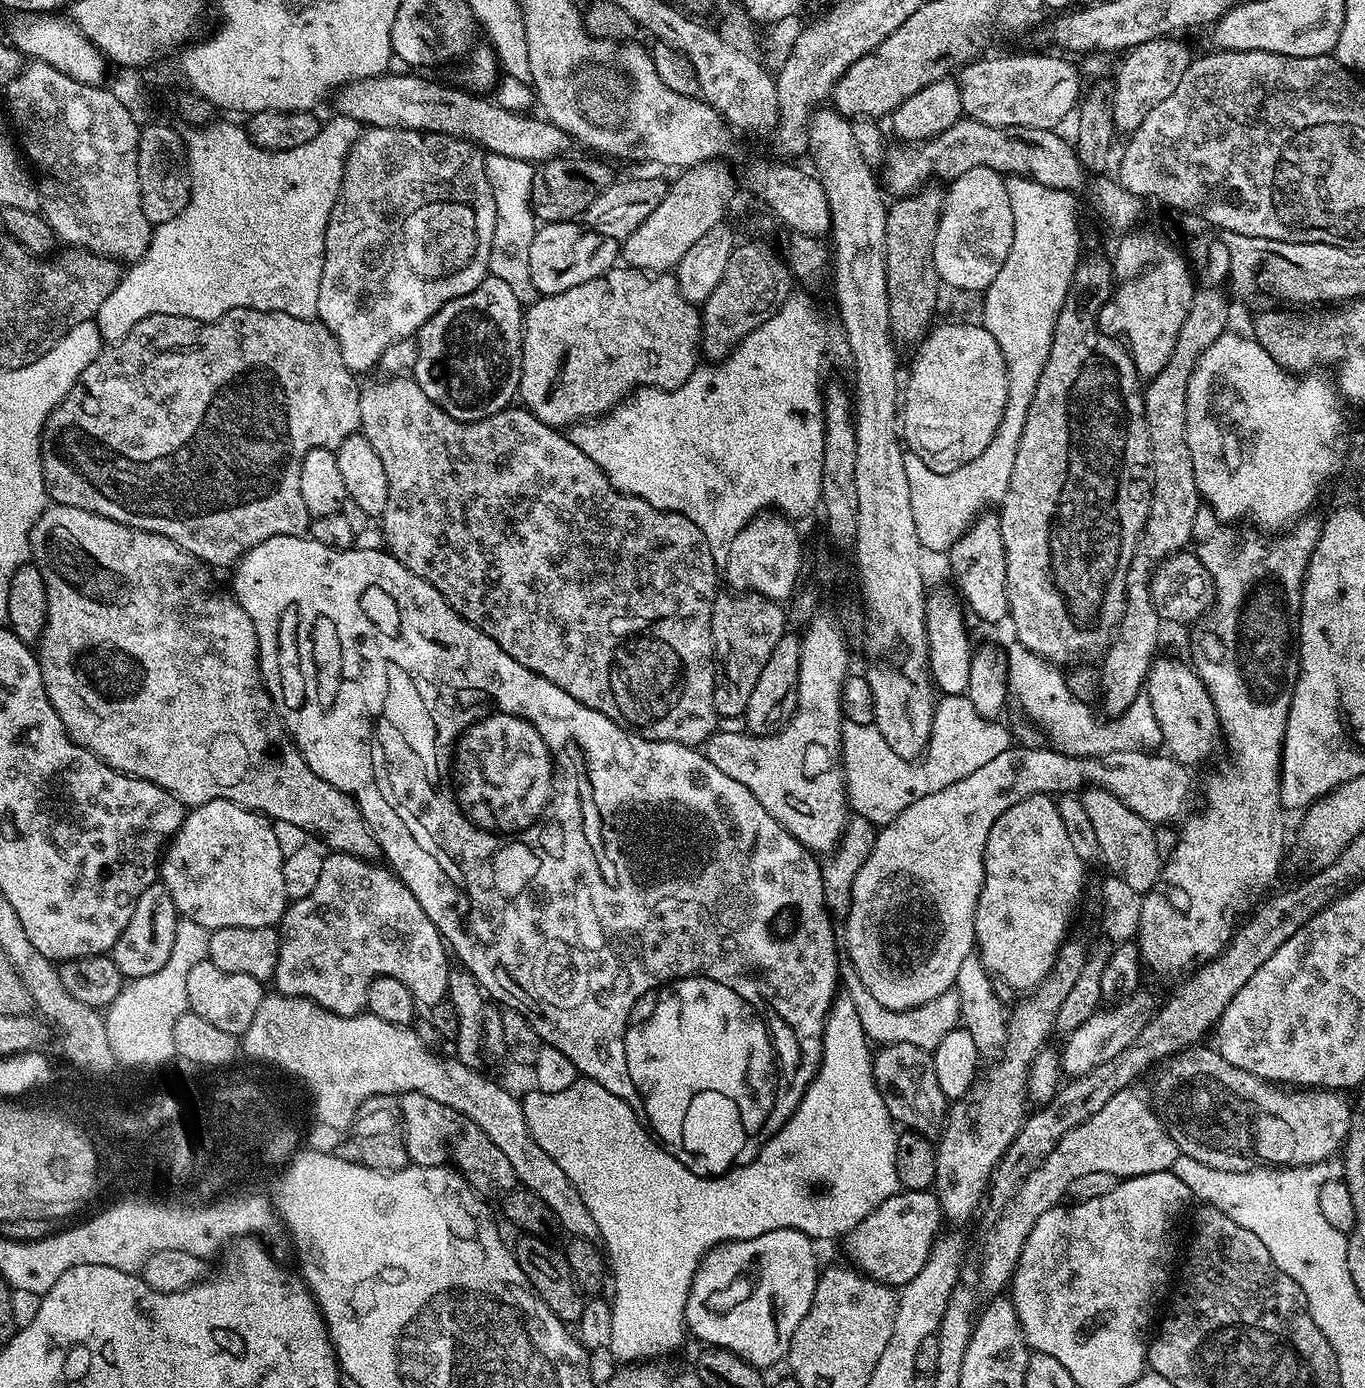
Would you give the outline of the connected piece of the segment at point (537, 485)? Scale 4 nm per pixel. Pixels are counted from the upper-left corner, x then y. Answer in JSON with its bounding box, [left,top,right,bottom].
[360,374,718,746]

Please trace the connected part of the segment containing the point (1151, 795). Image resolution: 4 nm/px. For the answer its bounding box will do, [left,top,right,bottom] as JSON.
[842,746,1192,1012]

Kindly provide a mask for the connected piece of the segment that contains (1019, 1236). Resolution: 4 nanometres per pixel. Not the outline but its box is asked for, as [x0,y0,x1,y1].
[978,1091,1181,1297]

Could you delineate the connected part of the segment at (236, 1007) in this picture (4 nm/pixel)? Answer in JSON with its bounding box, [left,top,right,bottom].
[187,959,265,1038]

